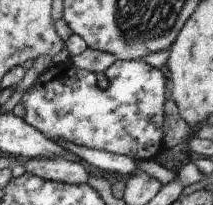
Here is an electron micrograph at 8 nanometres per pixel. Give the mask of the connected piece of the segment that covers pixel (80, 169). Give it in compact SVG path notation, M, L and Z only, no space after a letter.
M43 157L29 159L23 163L26 171L43 179L65 181L65 183L89 183L92 168L79 159Z

